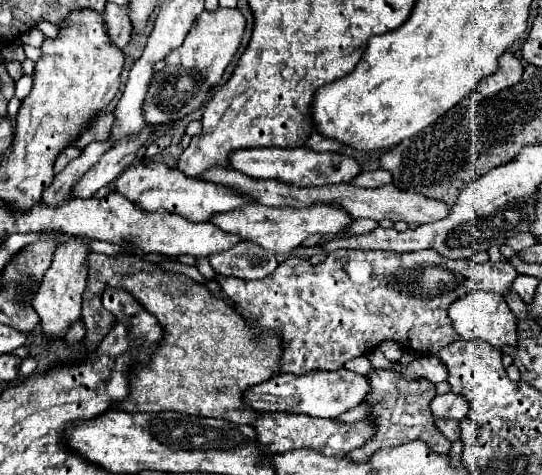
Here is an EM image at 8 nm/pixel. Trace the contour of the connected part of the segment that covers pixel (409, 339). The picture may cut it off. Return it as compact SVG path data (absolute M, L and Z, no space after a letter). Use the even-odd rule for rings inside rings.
M339 249L327 255L327 259L319 265L311 265L309 259L289 257L279 263L277 269L263 279L257 281L241 281L237 277L221 277L217 275L217 283L229 295L235 309L249 319L249 327L255 335L261 331L275 331L283 337L283 355L279 373L305 375L309 371L337 371L349 359L365 355L371 347L381 345L387 339L401 343L417 353L435 355L439 349L447 347L455 341L455 331L447 317L447 307L469 291L483 289L505 293L517 271L511 263L475 263L471 259L445 259L437 251L413 251L413 253L393 253L393 251L359 251L359 249ZM359 261L367 263L369 275L361 275L361 279L353 279L347 273L347 265Z

